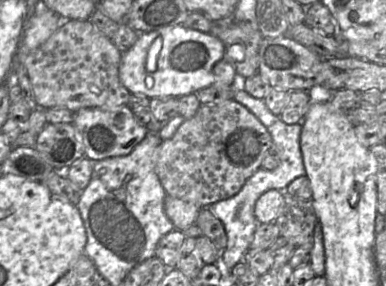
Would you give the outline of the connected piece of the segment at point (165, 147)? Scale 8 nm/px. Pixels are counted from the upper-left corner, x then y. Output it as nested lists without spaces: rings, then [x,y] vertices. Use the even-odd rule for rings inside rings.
[[[229,99],[215,105],[201,104],[197,113],[192,118],[186,119],[170,139],[166,139],[161,142],[160,146],[158,147],[158,158],[155,170],[167,195],[181,199],[185,202],[192,203],[200,209],[207,208],[218,201],[225,200],[236,195],[241,190],[245,182],[259,168],[261,168],[261,163],[271,146],[274,146],[273,140],[266,127],[248,108],[241,103],[235,101],[234,99]]]

